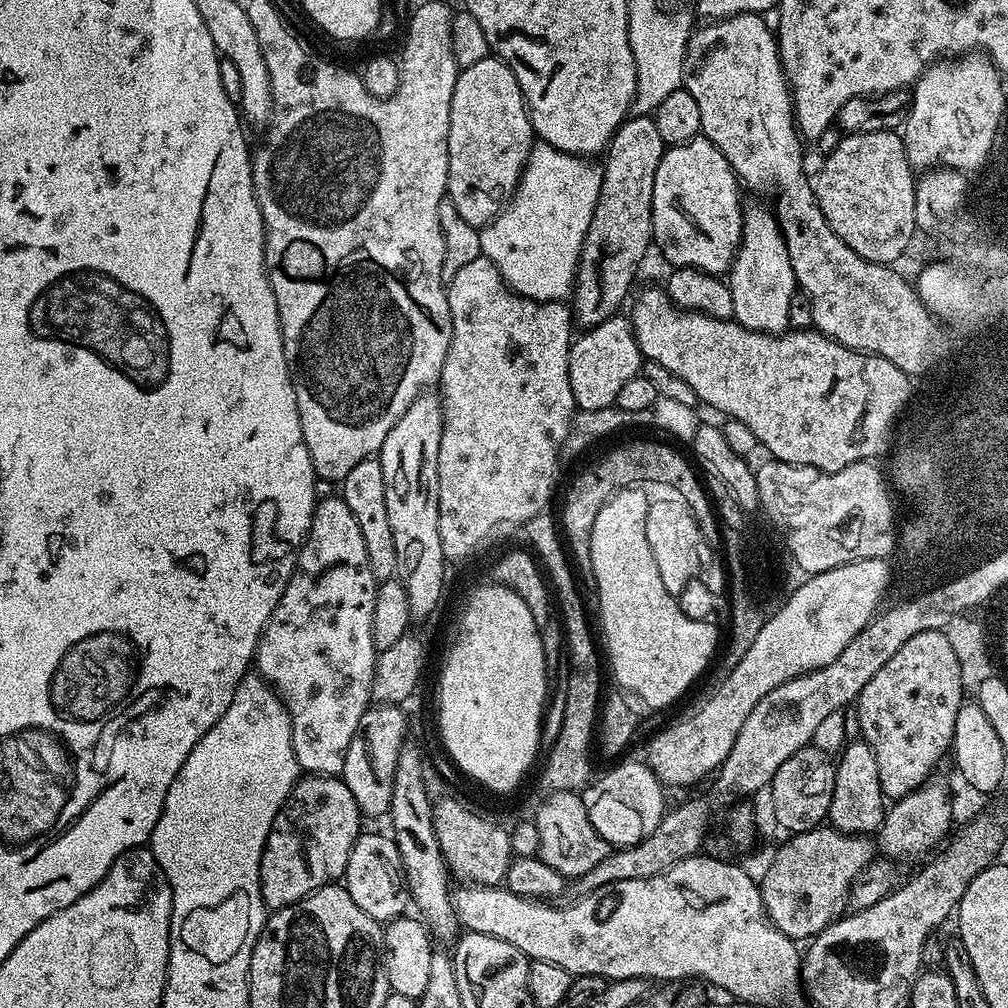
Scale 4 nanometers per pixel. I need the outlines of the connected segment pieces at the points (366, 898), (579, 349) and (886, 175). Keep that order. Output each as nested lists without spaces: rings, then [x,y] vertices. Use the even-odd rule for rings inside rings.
[[[387,833],[360,834],[350,850],[342,882],[350,898],[376,920],[387,922],[403,915],[409,909],[410,897],[403,878],[401,855],[398,854],[397,844]]]
[[[617,314],[581,333],[581,336],[579,333],[573,339],[568,355],[570,390],[574,394],[574,402],[581,412],[611,408],[616,403],[622,385],[642,372],[642,357],[632,332],[632,321],[627,315]]]
[[[852,130],[832,148],[832,153],[824,160],[820,173],[814,176],[814,187],[818,206],[826,214],[826,222],[862,258],[889,266],[908,248],[912,235],[917,235],[915,224],[915,190],[917,177],[904,149],[904,138],[899,131],[881,130],[862,132]]]

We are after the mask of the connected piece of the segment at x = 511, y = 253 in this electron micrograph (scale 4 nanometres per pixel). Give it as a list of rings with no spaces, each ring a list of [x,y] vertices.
[[[543,142],[533,143],[532,153],[528,155],[528,161],[524,167],[524,173],[520,176],[520,184],[516,187],[516,193],[512,199],[508,201],[504,211],[499,212],[497,216],[484,225],[480,229],[480,251],[484,257],[490,262],[494,262],[494,266],[502,274],[502,278],[508,284],[513,292],[517,292],[519,296],[525,296],[531,300],[546,301],[558,300],[567,301],[574,291],[576,283],[576,267],[580,264],[580,251],[584,245],[586,238],[586,230],[590,230],[590,218],[594,218],[594,206],[598,202],[598,194],[602,190],[602,178],[604,177],[604,169],[599,163],[593,162],[591,159],[583,156],[575,156],[574,154],[566,154],[562,150],[558,150],[554,146]]]

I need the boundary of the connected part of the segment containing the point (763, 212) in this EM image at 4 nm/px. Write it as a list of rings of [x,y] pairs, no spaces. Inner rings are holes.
[[[771,207],[744,208],[744,229],[740,248],[732,259],[726,283],[734,298],[732,315],[737,324],[755,332],[773,334],[779,334],[788,328],[790,298],[798,291],[798,285],[794,266],[790,266],[790,254],[786,250],[784,235],[780,233]]]

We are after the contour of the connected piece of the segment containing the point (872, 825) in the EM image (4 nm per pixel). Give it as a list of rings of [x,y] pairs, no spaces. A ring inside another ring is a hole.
[[[863,739],[854,740],[845,743],[835,761],[833,797],[830,798],[826,820],[831,827],[840,832],[862,836],[875,833],[879,829],[886,811],[886,797],[882,790],[882,782],[878,778],[878,762],[874,759],[874,750],[864,743]]]

